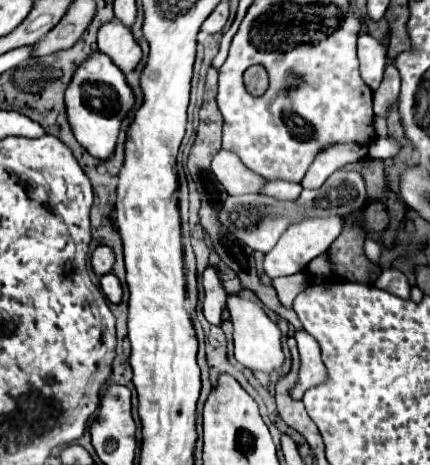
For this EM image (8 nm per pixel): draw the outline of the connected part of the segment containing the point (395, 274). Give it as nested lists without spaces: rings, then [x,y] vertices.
[[[391,268],[391,270],[383,270],[379,280],[375,282],[375,286],[379,290],[387,290],[399,298],[409,298],[409,292],[411,292],[411,286],[407,282],[407,278],[403,276],[403,272]]]

